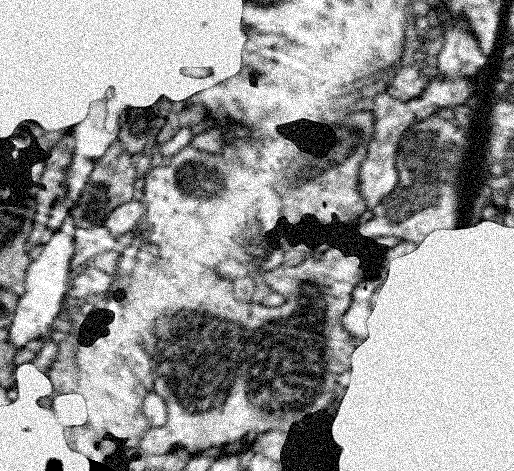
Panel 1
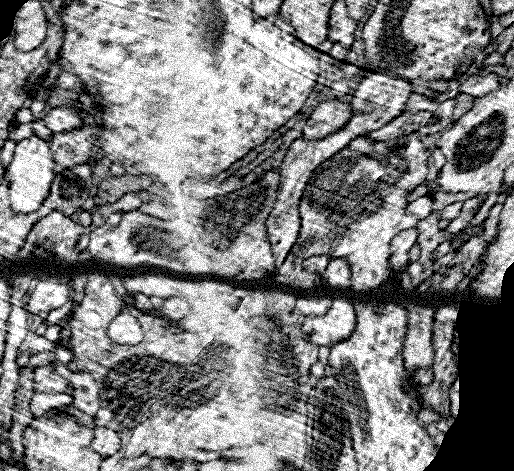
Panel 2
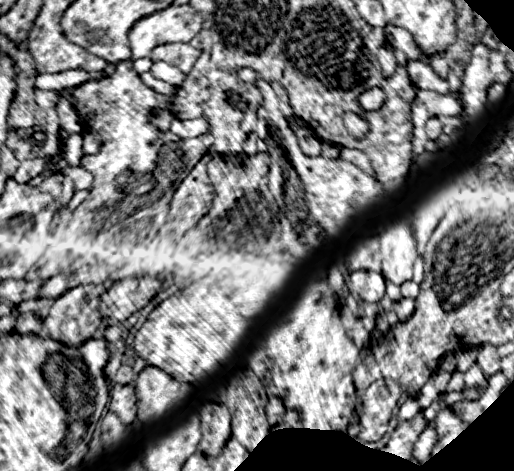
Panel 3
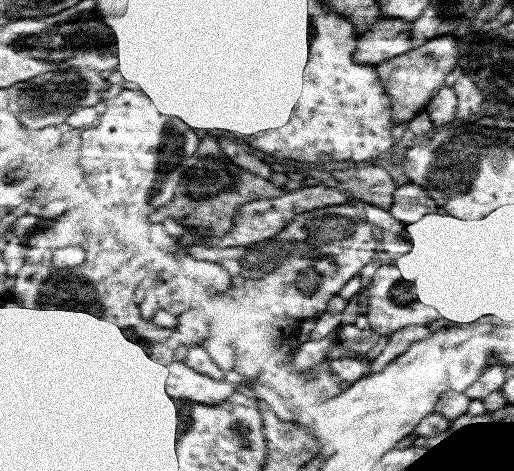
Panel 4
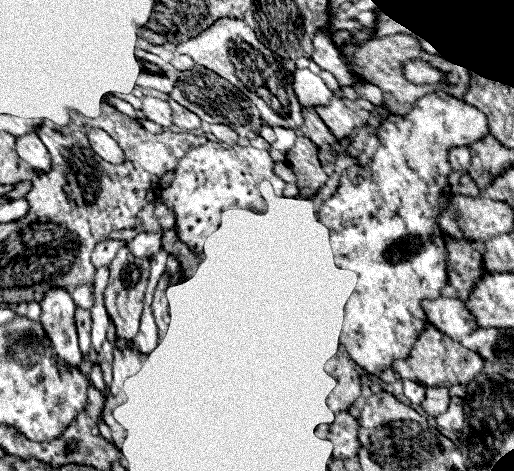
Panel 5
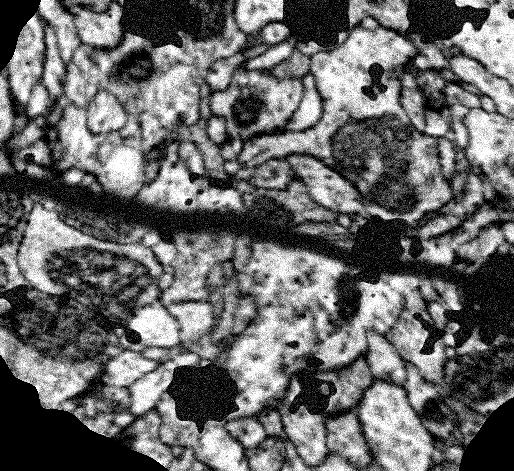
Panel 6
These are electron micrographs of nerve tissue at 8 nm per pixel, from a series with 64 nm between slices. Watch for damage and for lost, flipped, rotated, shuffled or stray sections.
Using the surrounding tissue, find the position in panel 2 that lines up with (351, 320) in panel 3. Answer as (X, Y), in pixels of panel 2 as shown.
(76, 87)

